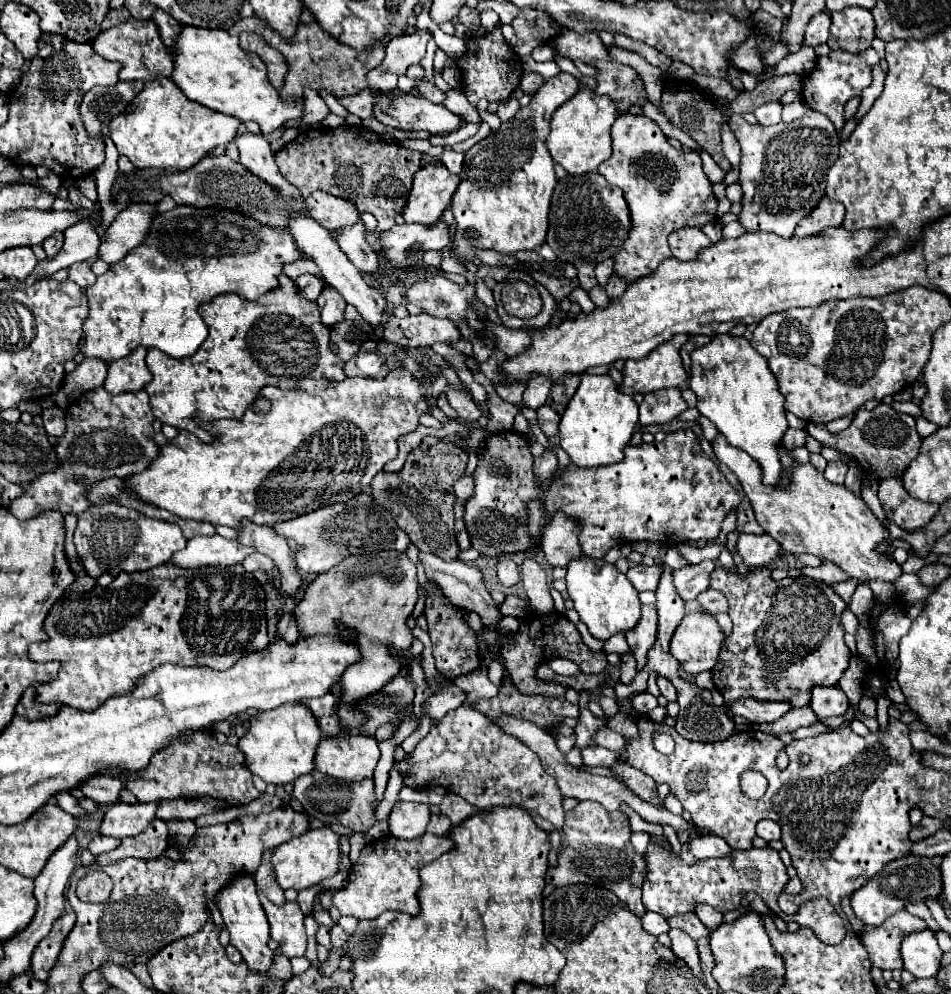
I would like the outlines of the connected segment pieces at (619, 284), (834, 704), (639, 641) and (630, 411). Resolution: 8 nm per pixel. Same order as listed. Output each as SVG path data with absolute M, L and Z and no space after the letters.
M610 276L610 282L606 286L606 294L610 300L618 300L626 290L626 280L622 280L620 276Z
M816 686L812 690L812 700L810 700L810 708L816 712L816 716L826 718L826 716L838 716L844 714L848 710L848 698L846 694L838 688L838 686Z
M656 604L642 606L642 618L638 626L632 632L626 632L626 642L630 646L632 656L636 658L636 668L642 670L646 664L646 656L650 648L654 646L658 634L658 614L656 614Z
M582 374L582 382L562 414L558 436L560 448L566 450L574 466L596 468L616 464L624 458L624 446L630 442L638 426L638 406L632 396L618 390L616 382L606 376Z

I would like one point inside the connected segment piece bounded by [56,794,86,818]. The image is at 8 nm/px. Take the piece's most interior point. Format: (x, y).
(67, 801)

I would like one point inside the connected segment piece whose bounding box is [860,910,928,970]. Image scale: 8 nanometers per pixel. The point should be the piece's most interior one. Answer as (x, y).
(883, 943)

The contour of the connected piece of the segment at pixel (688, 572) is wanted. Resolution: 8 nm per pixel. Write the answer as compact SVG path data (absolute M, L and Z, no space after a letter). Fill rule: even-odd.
M704 560L696 566L684 566L680 570L674 570L674 586L678 596L688 602L694 600L700 592L704 592L710 586L710 574L716 568L712 560Z

